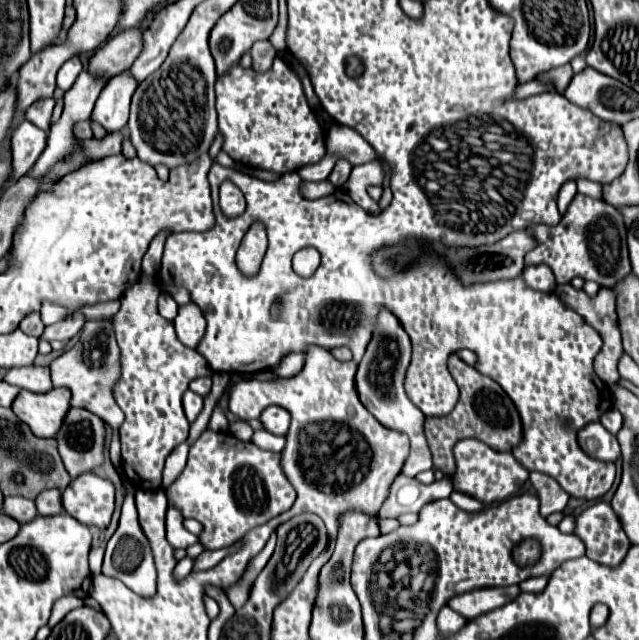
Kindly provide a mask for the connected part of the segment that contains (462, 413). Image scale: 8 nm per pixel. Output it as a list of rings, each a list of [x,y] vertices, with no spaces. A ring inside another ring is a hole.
[[[452,354],[448,358],[448,370],[460,388],[460,400],[448,416],[442,416],[442,418],[430,416],[430,418],[426,418],[426,426],[424,426],[428,444],[430,444],[430,450],[434,456],[434,468],[442,470],[446,476],[454,474],[456,464],[454,464],[452,448],[458,440],[476,438],[476,440],[486,442],[488,446],[492,446],[498,452],[512,450],[522,440],[522,422],[516,412],[516,406],[512,404],[508,394],[498,386],[498,382],[480,374],[476,368],[464,364],[456,354]]]

